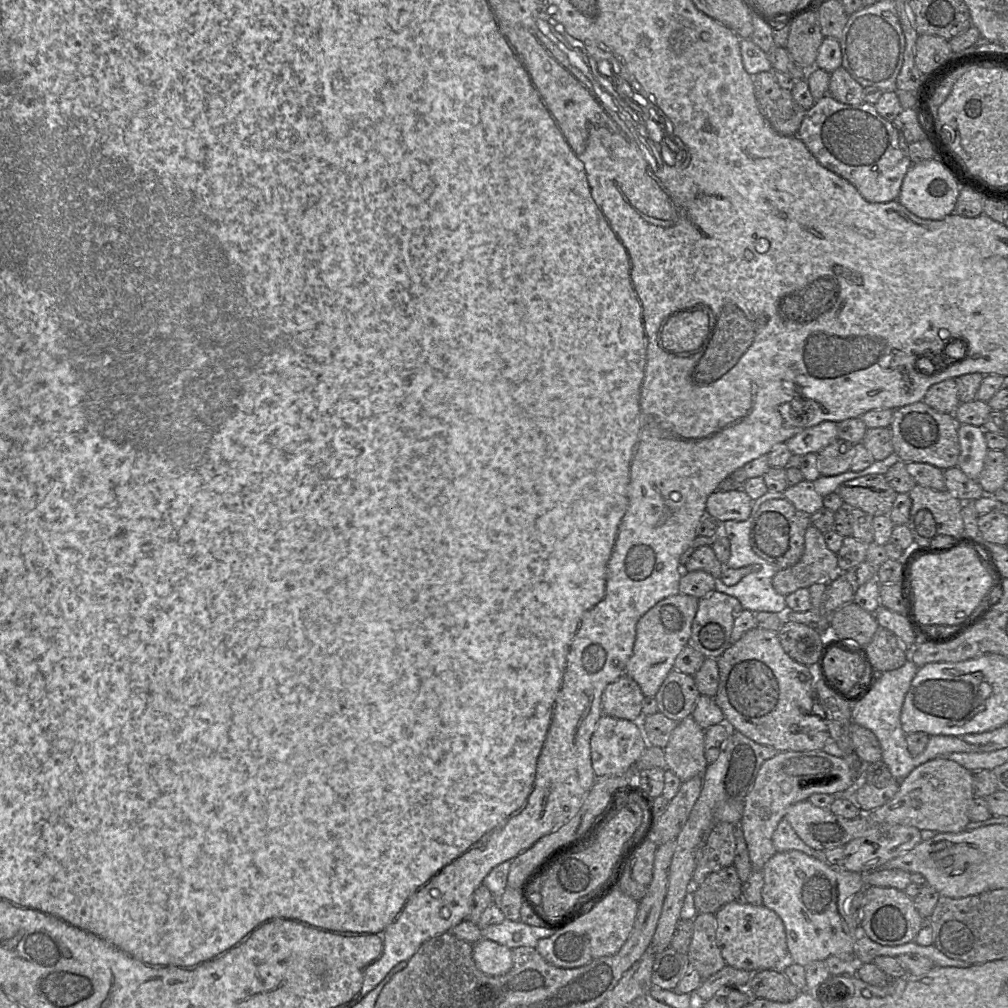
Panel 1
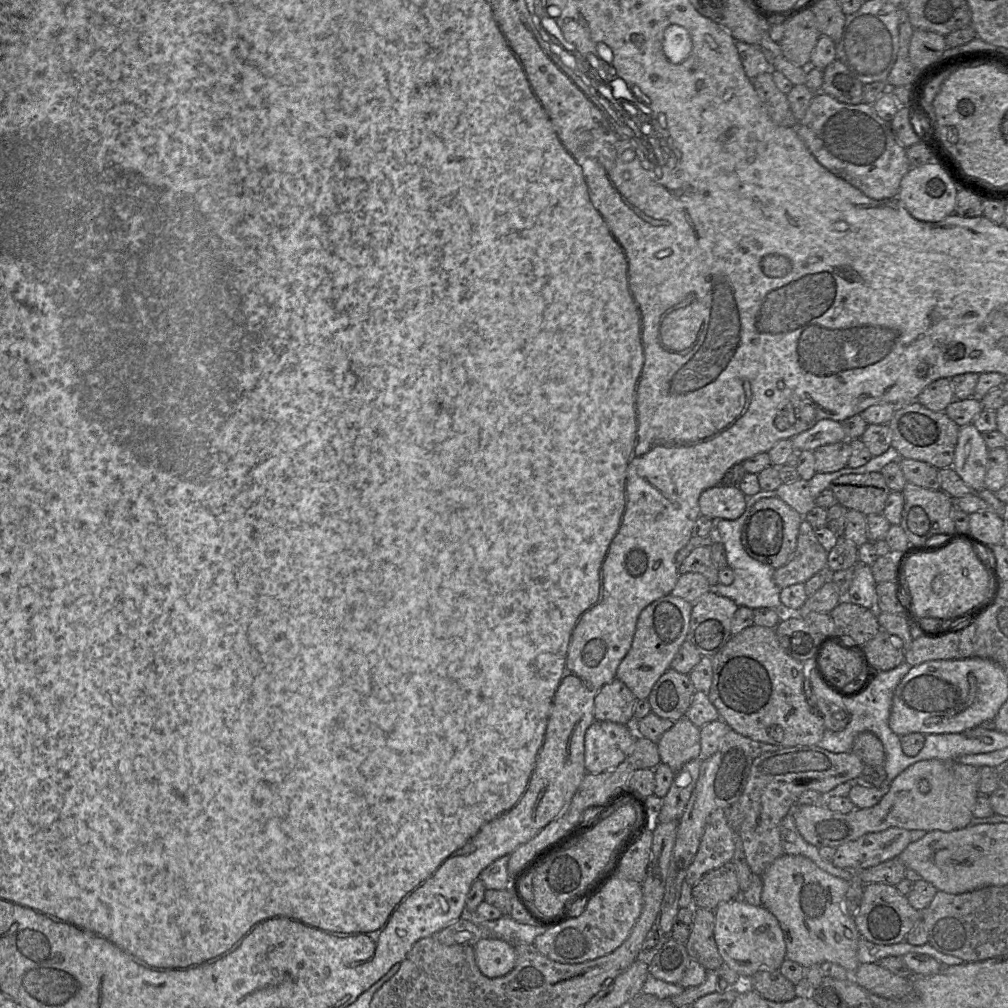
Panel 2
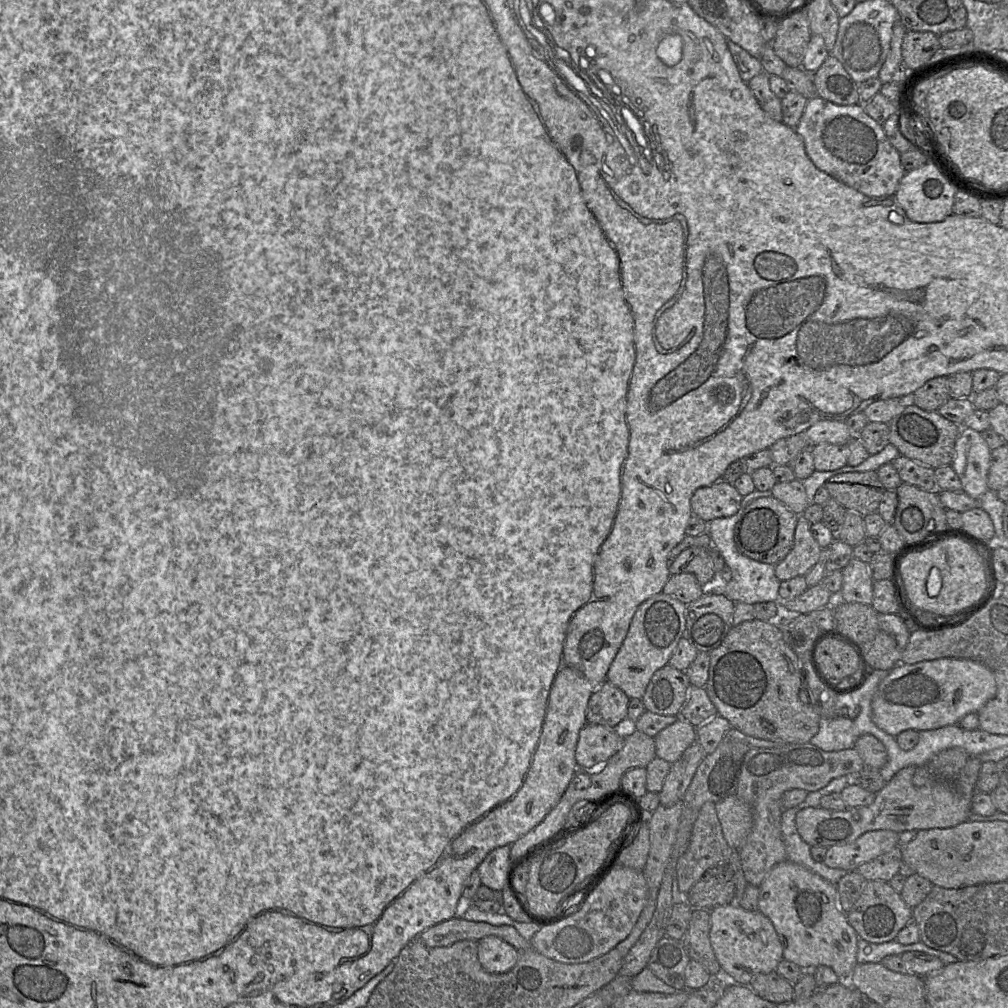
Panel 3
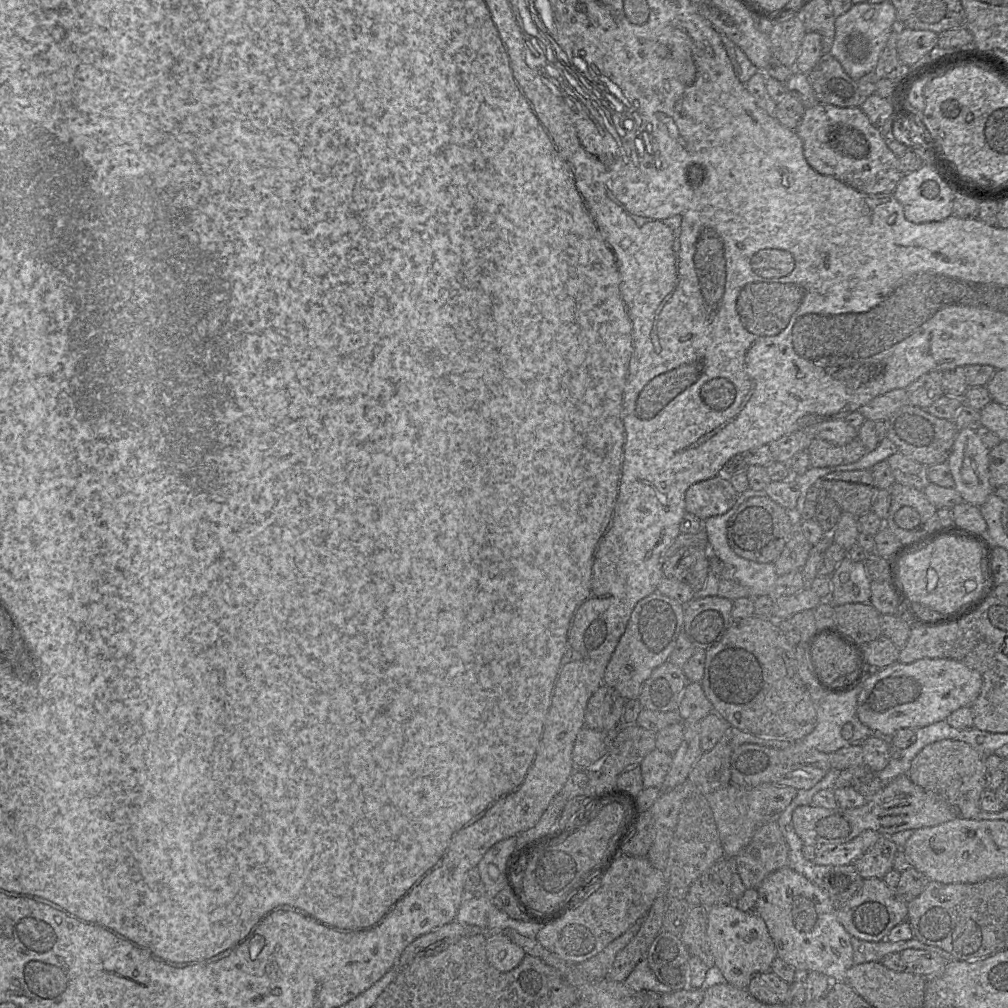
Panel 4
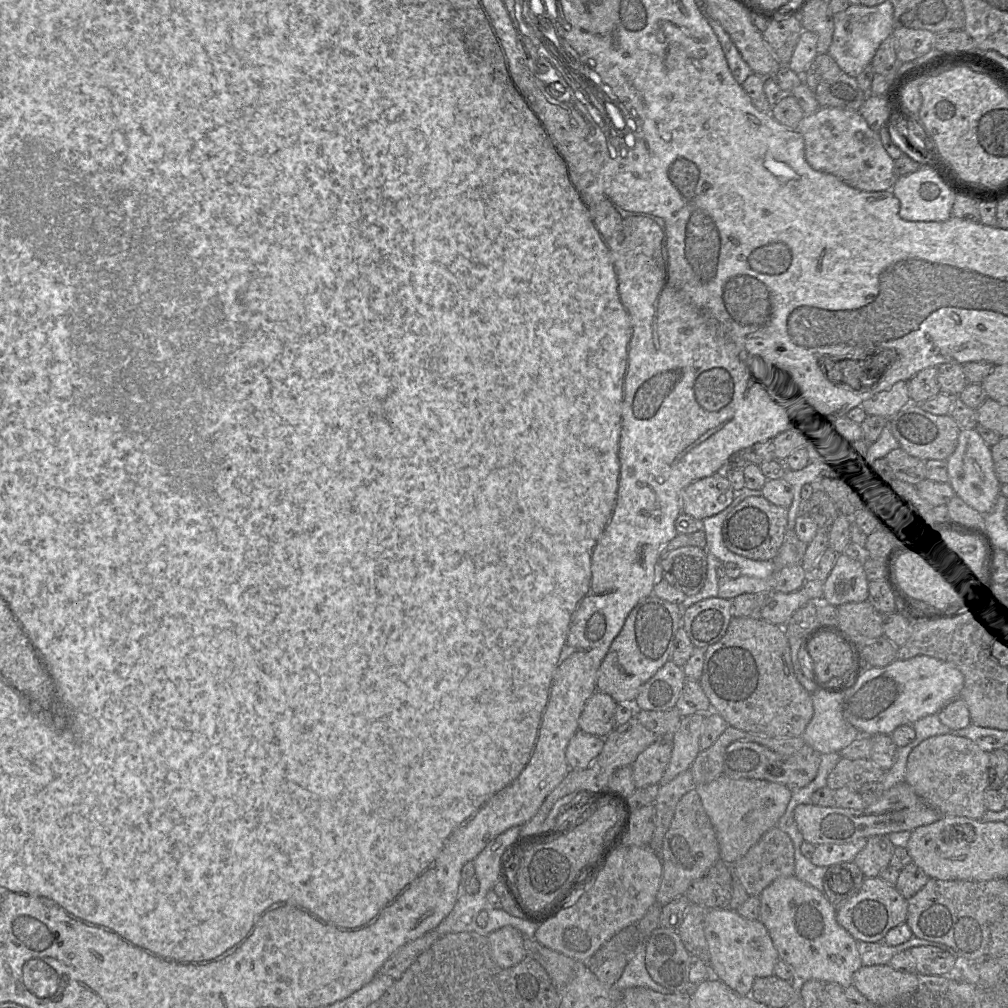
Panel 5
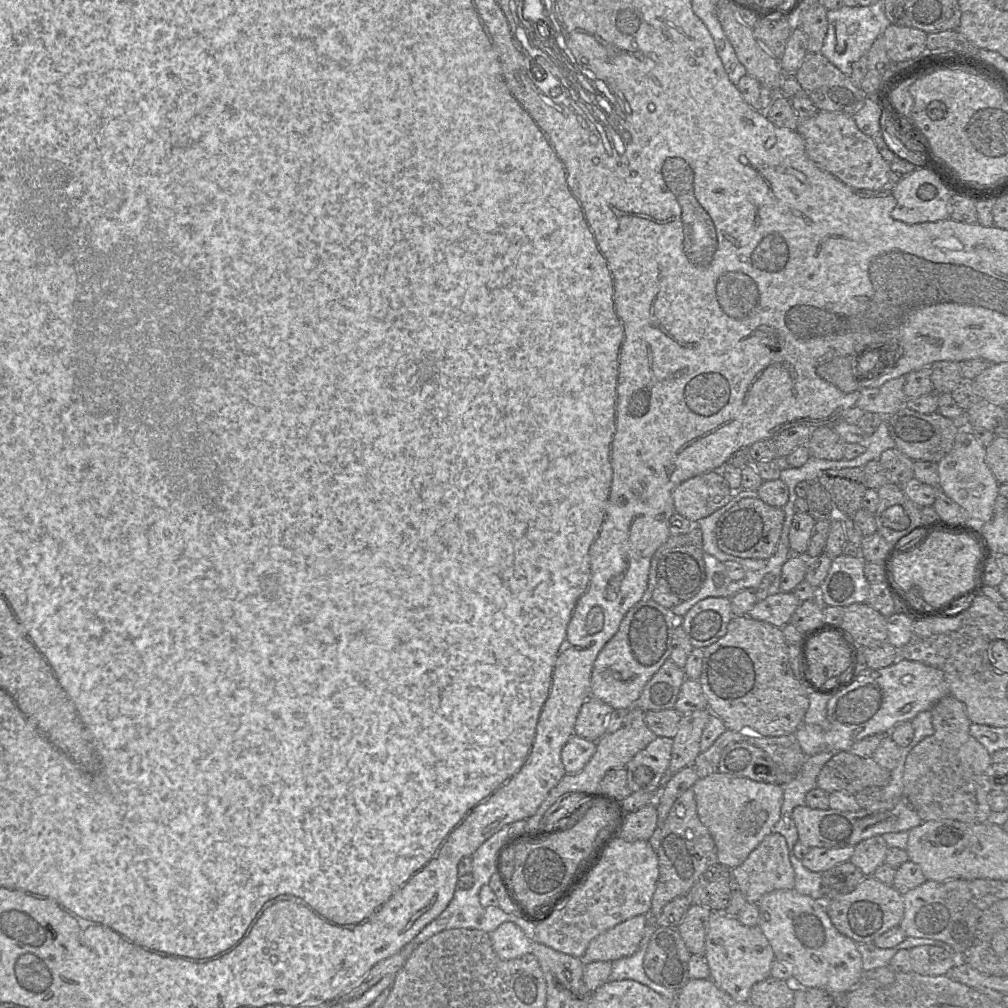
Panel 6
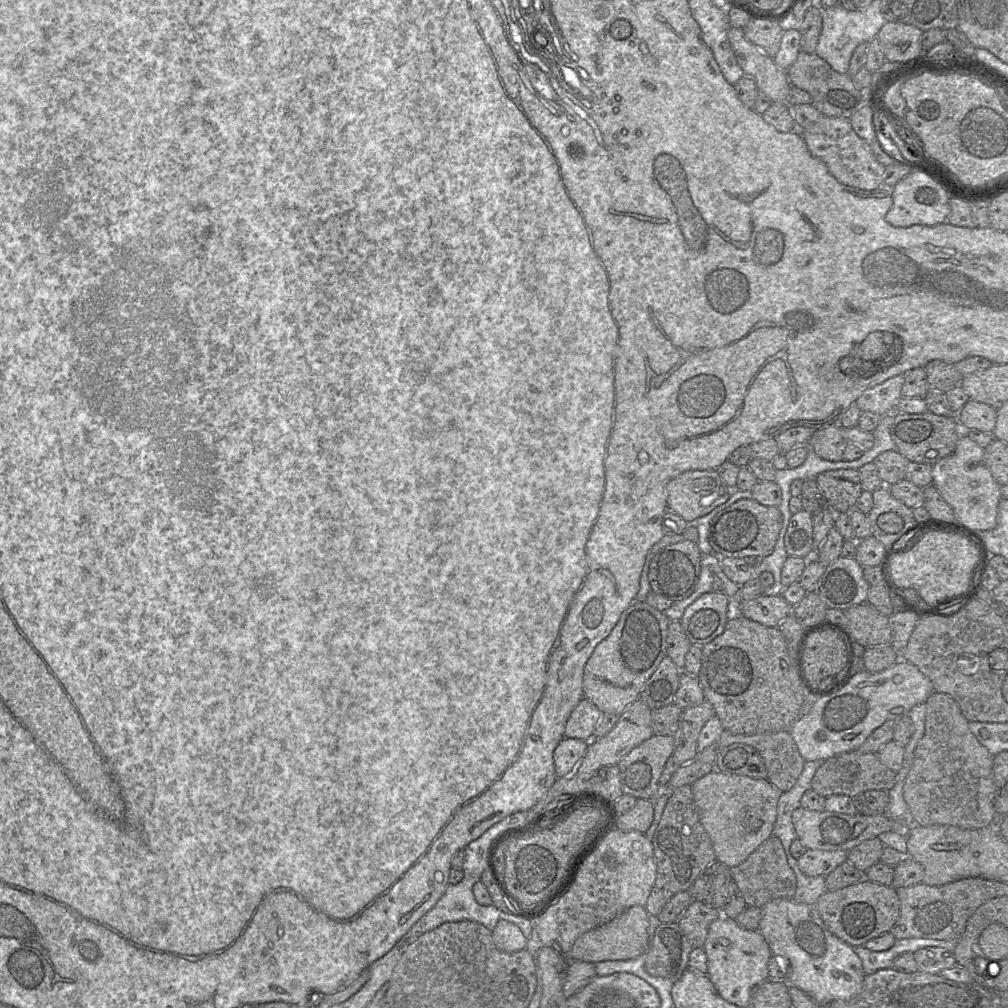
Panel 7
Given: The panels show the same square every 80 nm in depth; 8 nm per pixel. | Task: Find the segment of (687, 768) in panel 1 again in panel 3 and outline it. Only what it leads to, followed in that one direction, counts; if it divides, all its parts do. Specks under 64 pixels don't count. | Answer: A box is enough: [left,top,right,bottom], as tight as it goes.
[654,717,697,764]

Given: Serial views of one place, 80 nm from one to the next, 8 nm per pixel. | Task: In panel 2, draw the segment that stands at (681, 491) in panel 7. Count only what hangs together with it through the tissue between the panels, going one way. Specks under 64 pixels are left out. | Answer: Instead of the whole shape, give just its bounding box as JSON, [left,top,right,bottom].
[699,486,746,520]

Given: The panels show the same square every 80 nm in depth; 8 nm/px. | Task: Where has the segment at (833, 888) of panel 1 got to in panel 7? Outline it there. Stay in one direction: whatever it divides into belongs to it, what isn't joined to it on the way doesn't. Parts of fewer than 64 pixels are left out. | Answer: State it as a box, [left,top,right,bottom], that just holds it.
[758,898,865,1006]

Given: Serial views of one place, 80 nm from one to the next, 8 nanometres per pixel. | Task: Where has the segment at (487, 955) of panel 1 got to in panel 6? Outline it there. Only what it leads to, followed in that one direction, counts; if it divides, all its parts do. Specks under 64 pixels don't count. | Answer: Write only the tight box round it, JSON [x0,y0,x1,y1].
[489,922,531,960]

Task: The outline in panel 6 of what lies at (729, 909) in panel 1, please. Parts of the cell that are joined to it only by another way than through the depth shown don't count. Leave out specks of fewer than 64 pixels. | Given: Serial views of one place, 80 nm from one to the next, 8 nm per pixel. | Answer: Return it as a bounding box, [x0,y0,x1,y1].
[704,912,775,1002]

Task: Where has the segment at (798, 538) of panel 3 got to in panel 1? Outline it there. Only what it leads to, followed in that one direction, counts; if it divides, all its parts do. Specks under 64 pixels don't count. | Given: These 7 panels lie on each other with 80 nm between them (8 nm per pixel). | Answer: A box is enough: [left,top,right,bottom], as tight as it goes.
[772,525,841,596]

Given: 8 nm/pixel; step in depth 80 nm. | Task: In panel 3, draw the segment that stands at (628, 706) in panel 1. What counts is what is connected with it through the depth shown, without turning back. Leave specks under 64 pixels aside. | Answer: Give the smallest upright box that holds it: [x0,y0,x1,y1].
[586,681,629,728]

